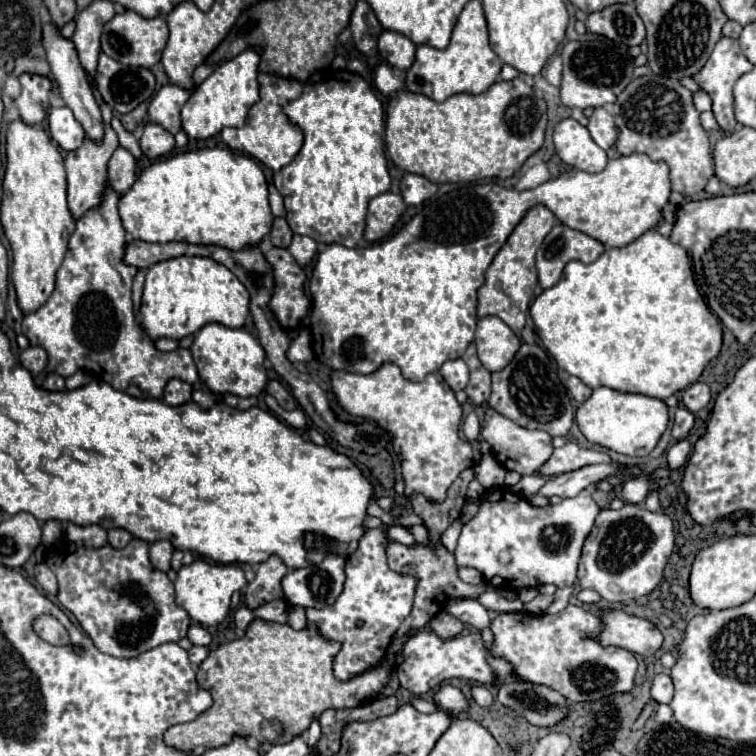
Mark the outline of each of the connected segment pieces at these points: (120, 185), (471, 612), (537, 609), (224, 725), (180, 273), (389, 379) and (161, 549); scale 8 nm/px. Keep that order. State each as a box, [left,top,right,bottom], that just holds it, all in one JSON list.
[[108,147,136,195],[444,599,494,649],[524,595,552,615],[164,619,390,751],[140,257,250,339],[332,363,480,501],[150,539,174,571]]

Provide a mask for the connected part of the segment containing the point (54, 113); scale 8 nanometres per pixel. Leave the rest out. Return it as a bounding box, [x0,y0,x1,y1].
[48,107,84,151]

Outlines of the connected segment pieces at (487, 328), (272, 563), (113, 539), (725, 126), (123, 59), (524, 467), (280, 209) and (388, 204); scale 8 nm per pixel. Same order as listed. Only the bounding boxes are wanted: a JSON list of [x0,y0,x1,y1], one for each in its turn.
[[476,317,520,371],[244,555,288,609],[108,527,132,549],[692,37,752,133],[102,11,168,69],[482,409,552,475],[268,185,284,217],[364,191,406,241]]

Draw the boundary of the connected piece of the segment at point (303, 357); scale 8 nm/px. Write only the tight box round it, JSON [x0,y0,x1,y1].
[288,331,312,363]

